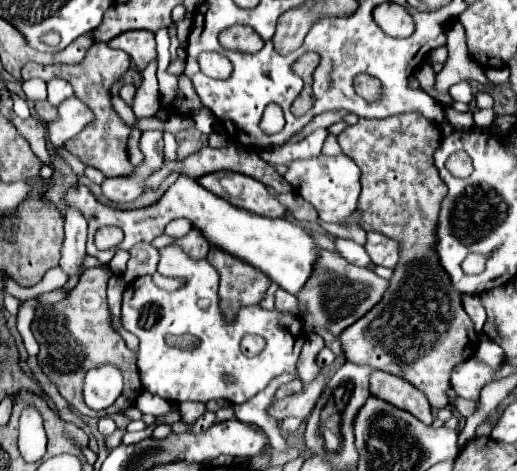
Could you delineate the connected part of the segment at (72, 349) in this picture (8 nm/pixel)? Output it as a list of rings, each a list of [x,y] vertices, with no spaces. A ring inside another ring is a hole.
[[[88,268],[82,272],[78,284],[72,288],[70,296],[62,300],[60,304],[54,306],[40,306],[36,308],[34,320],[32,320],[32,334],[36,342],[40,344],[40,354],[38,354],[38,364],[42,366],[42,372],[54,382],[60,390],[60,394],[84,416],[108,416],[124,406],[132,406],[136,396],[142,390],[140,378],[138,378],[138,368],[136,368],[136,354],[126,348],[124,338],[112,330],[110,326],[110,316],[108,316],[108,306],[106,306],[106,284],[108,284],[110,272],[102,268]],[[102,364],[114,364],[122,372],[128,374],[128,390],[126,390],[126,400],[120,398],[116,406],[106,408],[106,410],[90,410],[84,404],[82,398],[82,382],[84,376],[90,368],[102,366]]]

